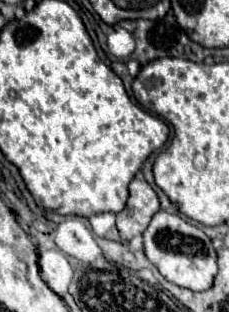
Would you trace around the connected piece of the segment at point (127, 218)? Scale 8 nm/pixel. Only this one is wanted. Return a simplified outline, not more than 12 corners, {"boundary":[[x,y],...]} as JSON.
{"boundary":[[139,171],[117,213],[123,241],[143,235],[159,211],[157,193]]}

